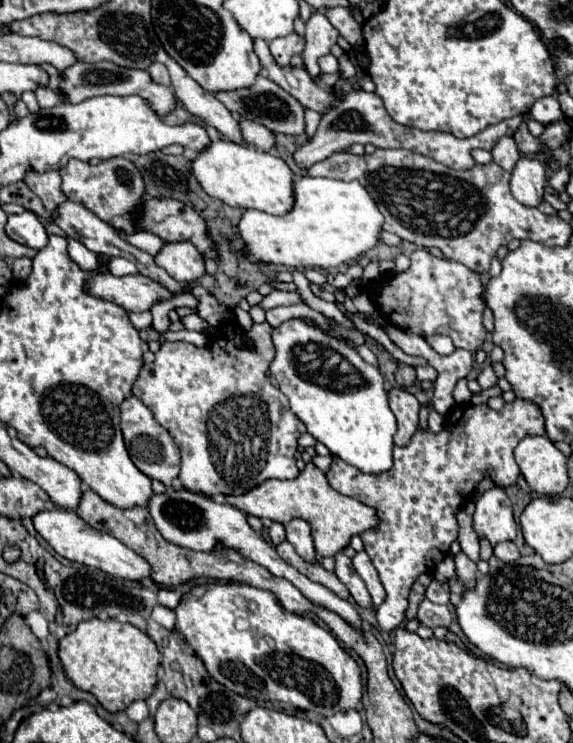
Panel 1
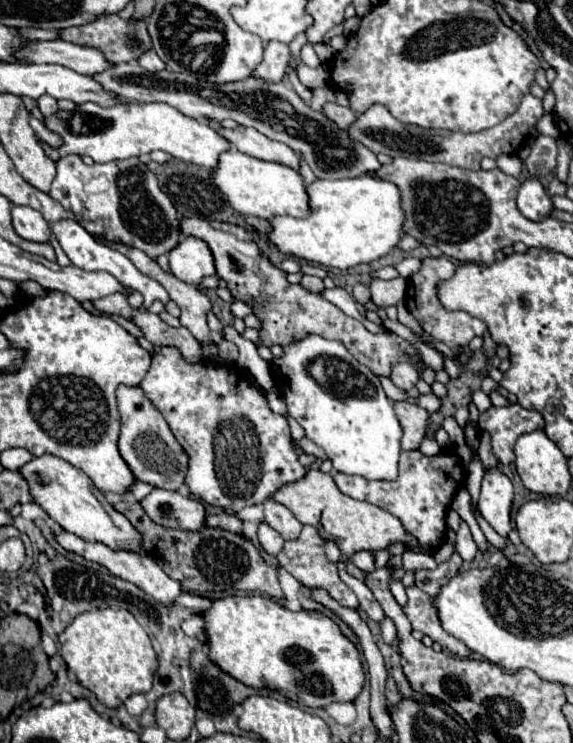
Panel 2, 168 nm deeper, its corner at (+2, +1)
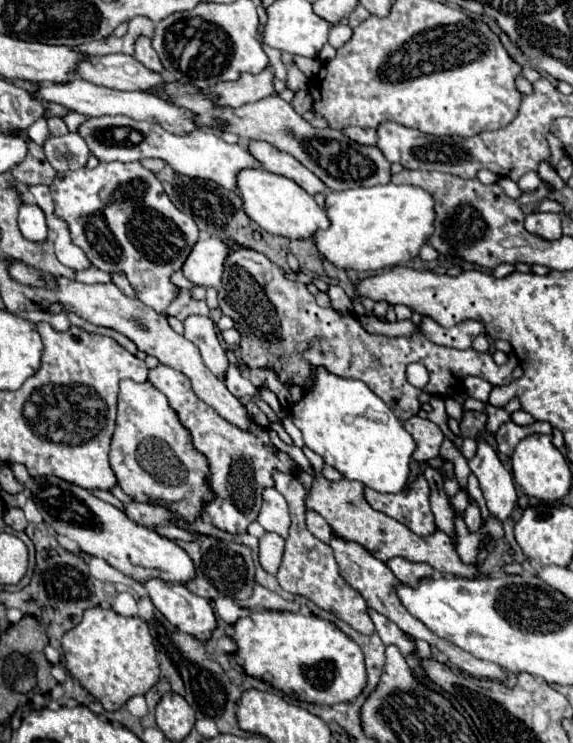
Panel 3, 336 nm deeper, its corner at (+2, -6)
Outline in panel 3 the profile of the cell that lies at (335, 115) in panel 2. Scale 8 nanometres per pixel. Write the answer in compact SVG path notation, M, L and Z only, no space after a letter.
M348 126L344 128L344 134L358 142L358 144L368 144L368 146L374 146L376 144L376 130L372 128L358 128L358 126Z

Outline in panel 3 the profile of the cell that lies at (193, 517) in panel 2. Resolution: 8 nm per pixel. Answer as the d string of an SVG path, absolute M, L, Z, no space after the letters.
M132 502L124 504L126 516L142 526L158 526L160 522L172 522L176 516L168 508L162 508L162 504L146 504L146 502Z

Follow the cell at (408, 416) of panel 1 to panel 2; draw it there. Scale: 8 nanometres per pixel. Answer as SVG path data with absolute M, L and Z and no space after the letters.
M406 401L394 403L394 411L396 411L398 421L400 421L402 429L404 429L402 449L404 451L418 449L424 435L426 435L426 431L428 431L428 421L430 421L428 411L414 405L414 403L406 403Z

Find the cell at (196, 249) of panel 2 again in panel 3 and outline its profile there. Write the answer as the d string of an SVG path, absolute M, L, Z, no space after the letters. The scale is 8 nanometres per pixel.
M200 233L190 256L186 258L182 266L182 274L192 282L200 286L214 286L220 288L220 278L222 278L222 268L224 268L224 258L230 252L230 242L222 238Z

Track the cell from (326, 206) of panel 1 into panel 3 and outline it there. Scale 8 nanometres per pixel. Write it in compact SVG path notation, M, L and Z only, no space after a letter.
M382 184L326 194L326 216L330 226L312 234L316 254L338 270L382 270L404 264L418 256L420 246L434 232L434 200L416 186Z

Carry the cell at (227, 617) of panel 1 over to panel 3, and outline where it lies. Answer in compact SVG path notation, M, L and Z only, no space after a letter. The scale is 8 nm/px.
M252 610L248 616L238 618L234 624L234 642L238 646L236 658L240 658L240 666L252 678L268 682L272 688L288 694L292 700L334 706L340 702L352 702L366 686L366 668L364 654L360 646L348 638L336 624L322 620L314 614L294 614L294 612L256 612Z

